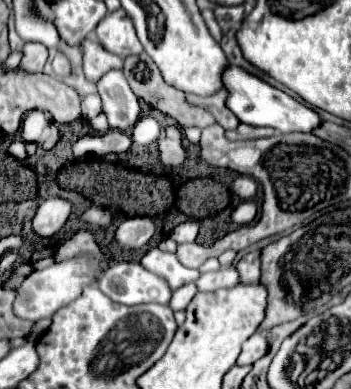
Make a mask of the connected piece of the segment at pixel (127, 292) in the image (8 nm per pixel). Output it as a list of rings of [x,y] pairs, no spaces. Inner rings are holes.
[[[114,262],[98,282],[100,290],[118,304],[168,304],[172,292],[156,274],[148,274],[138,262]]]

